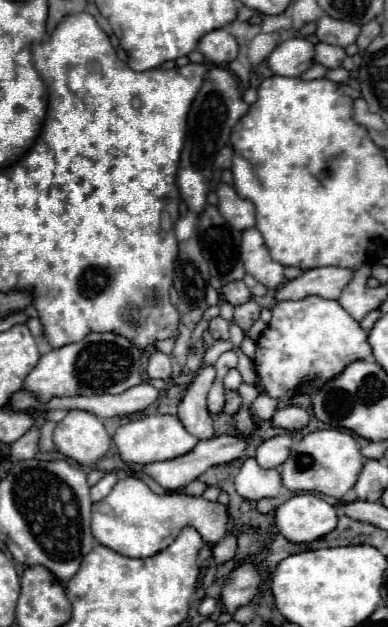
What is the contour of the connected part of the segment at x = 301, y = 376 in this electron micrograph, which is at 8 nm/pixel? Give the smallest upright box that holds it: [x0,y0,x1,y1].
[254,296,372,408]

